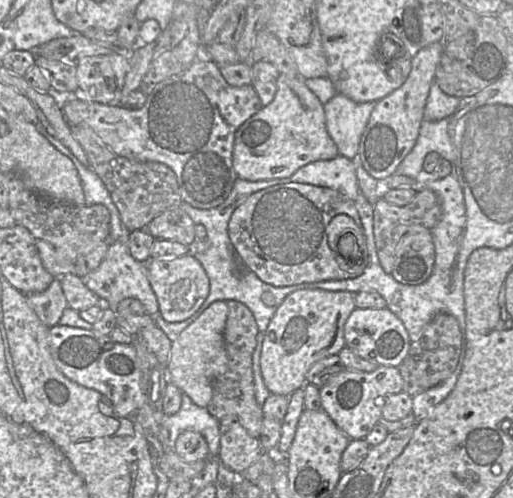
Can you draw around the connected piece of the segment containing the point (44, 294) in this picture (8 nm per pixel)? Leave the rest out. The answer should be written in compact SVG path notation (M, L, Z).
M55 279L44 291L29 293L27 297L41 322L49 328L58 324L63 311L67 308L67 302L58 279Z

